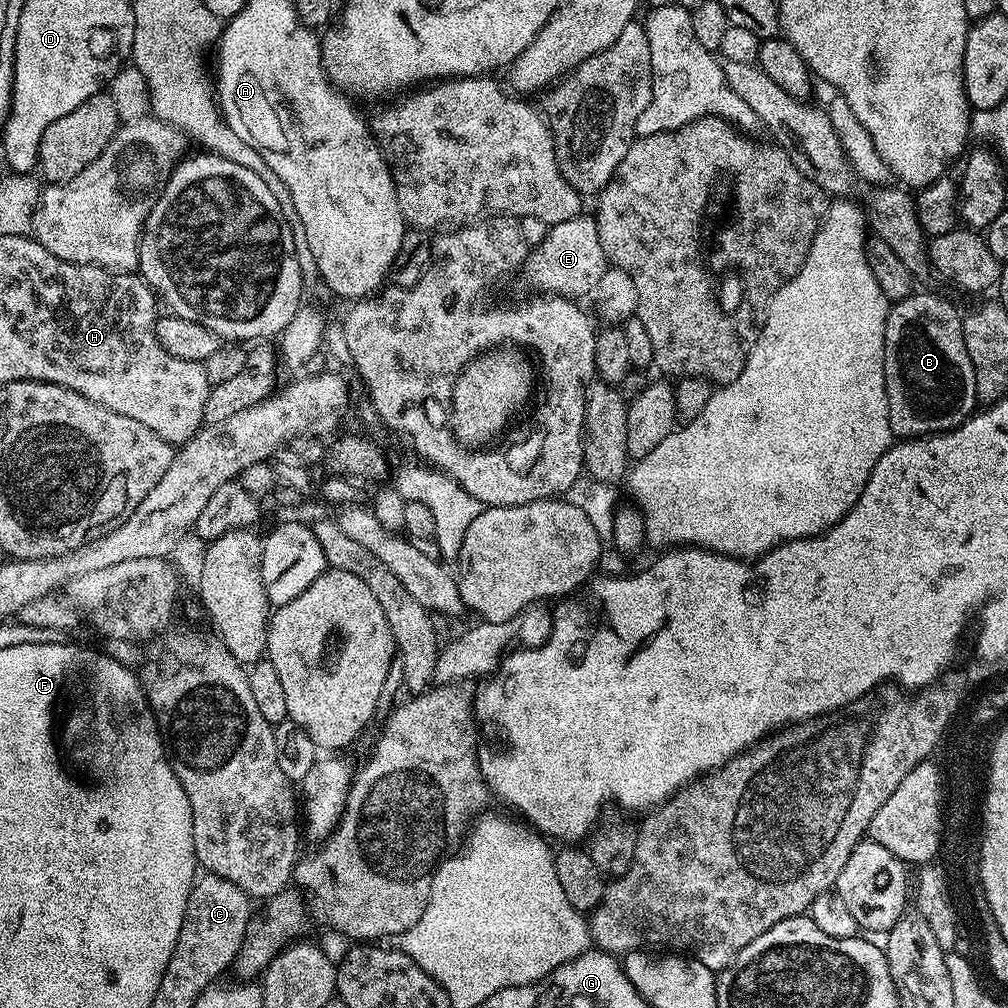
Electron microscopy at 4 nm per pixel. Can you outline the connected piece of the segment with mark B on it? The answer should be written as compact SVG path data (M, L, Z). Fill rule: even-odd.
M913 291L888 309L884 335L884 381L892 435L896 438L949 432L977 411L974 366L966 354L964 321L944 296Z

